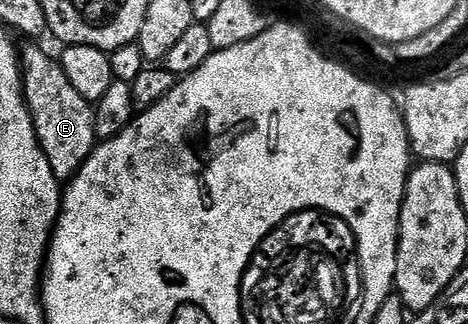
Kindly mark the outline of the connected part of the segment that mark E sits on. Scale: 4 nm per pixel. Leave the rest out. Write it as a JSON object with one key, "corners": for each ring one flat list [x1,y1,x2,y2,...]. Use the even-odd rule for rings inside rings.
{"corners":[[36,43,26,44,29,45,26,48,22,47,19,52,21,90,25,94,25,104,33,119,35,134,39,138,39,146,43,150,47,162,51,162,51,170,55,174,55,178,62,182,68,182,81,169,83,162,87,162,87,158,99,143,95,134,95,118,93,117,95,108,90,101,83,98,83,94,79,94,79,90,75,90,75,86,71,86,71,78,67,78,67,74,61,69,60,63,54,57,52,60,43,49,36,48,33,45]]}

